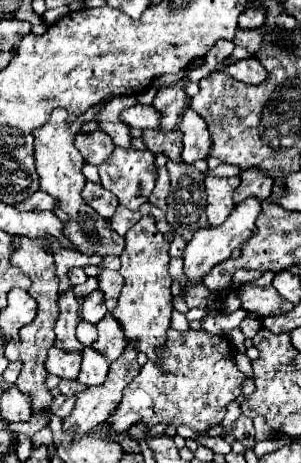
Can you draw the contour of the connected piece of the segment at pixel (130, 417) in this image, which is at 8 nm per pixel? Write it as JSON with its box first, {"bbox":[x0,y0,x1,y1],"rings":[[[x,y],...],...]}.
{"bbox":[106,329,246,433],"rings":[[[170,329],[168,341],[158,355],[164,357],[162,363],[156,365],[148,361],[140,369],[140,375],[124,389],[122,403],[106,423],[110,433],[124,433],[138,421],[148,425],[186,425],[192,431],[206,431],[218,425],[226,415],[226,405],[242,395],[246,375],[234,365],[234,349],[224,335],[210,335],[194,329],[178,333]]]}

